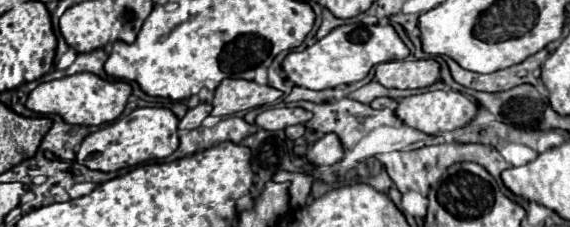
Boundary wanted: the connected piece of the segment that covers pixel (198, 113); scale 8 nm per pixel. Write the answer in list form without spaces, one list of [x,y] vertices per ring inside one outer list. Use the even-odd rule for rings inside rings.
[[[203,102],[191,110],[187,110],[187,114],[183,116],[183,120],[179,122],[179,128],[181,130],[193,130],[193,128],[199,128],[203,118],[207,118],[211,114],[211,104]]]

